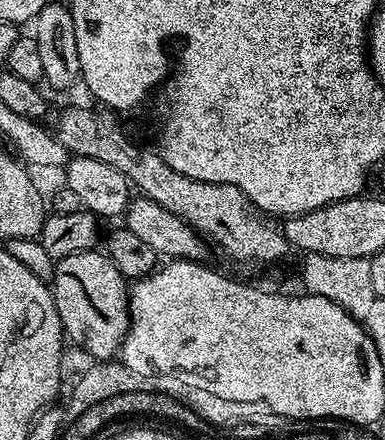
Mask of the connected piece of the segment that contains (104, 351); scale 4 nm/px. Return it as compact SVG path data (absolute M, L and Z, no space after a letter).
M98 249L77 252L54 263L55 307L63 325L64 335L71 338L91 360L111 360L120 353L123 337L131 327L129 282Z

